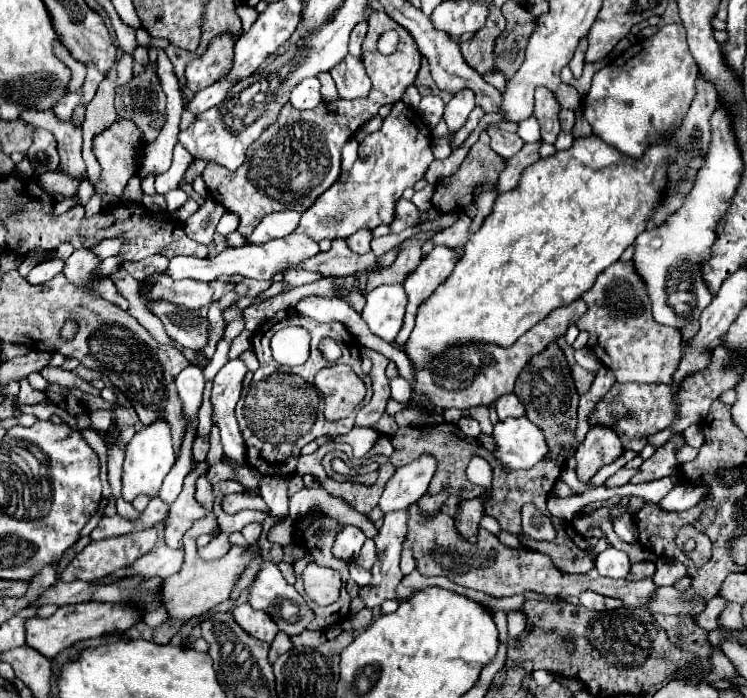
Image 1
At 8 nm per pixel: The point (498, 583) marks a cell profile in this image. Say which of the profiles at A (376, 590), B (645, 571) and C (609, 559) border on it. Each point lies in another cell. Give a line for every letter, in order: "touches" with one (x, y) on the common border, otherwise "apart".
A: touches (406, 530)
B: touches (638, 580)
C: touches (608, 576)

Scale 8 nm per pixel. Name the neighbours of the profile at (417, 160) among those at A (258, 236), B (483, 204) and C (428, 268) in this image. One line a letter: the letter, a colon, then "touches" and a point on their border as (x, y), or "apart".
A: touches (298, 223)
B: apart
C: apart

